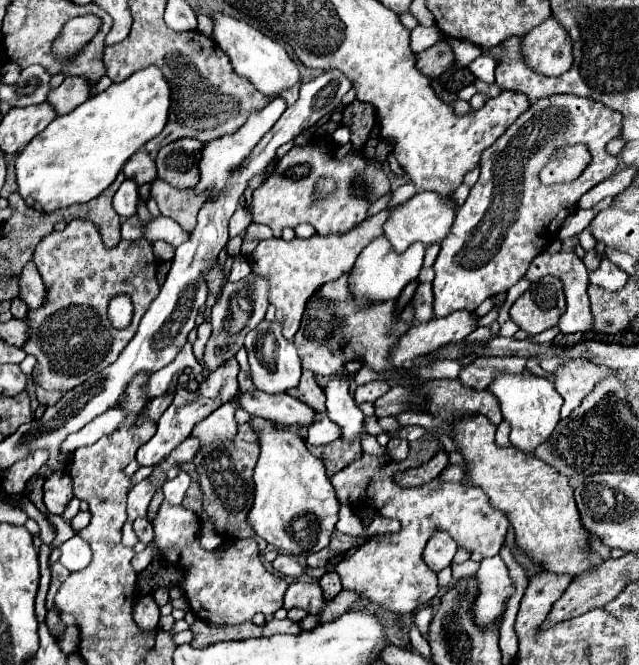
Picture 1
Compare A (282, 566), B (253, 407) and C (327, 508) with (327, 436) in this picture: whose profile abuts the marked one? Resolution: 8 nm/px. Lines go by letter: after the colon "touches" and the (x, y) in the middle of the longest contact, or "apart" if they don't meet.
A: apart
B: touches (313, 422)
C: touches (305, 442)

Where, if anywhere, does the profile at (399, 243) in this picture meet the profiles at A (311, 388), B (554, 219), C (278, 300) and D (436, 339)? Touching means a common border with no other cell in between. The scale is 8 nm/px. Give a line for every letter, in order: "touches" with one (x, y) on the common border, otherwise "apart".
A: apart
B: touches (451, 225)
C: touches (385, 222)
D: apart

